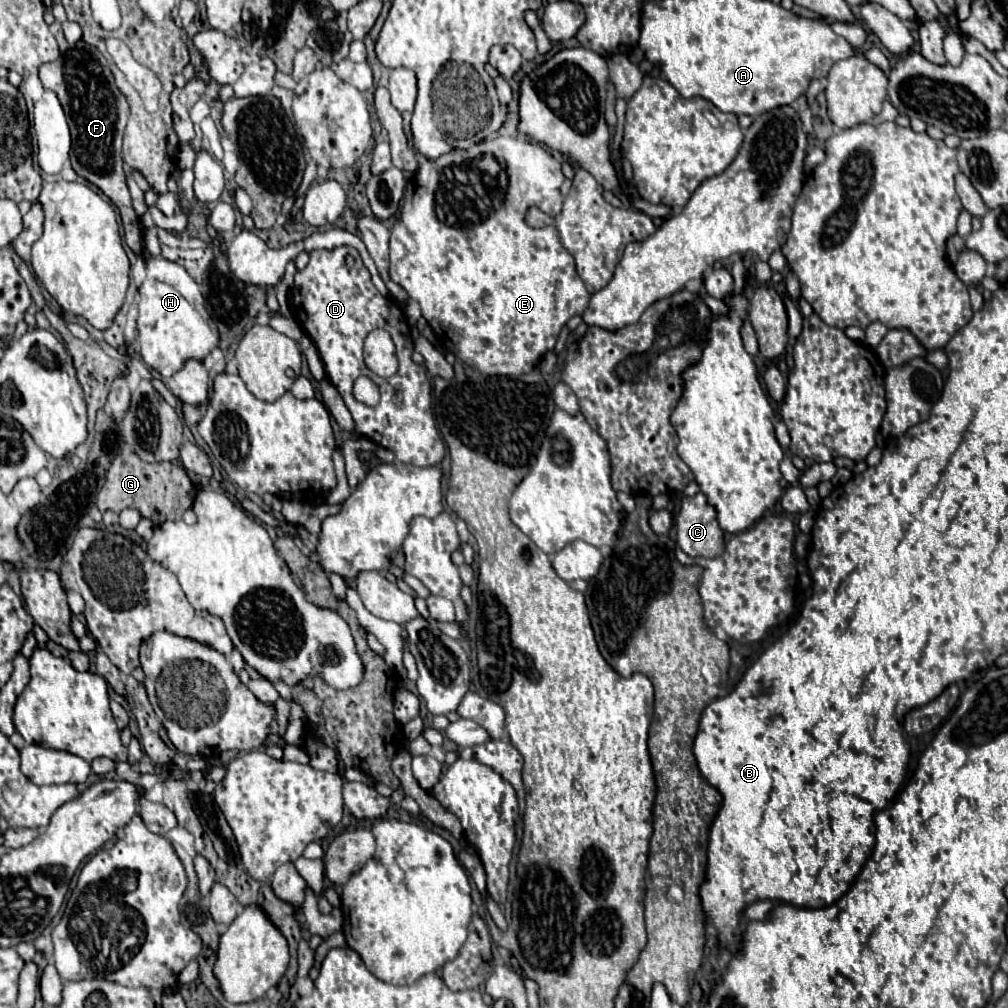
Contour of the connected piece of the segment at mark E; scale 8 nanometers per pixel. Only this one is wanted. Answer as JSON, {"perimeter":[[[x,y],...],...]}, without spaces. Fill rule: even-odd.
{"perimeter":[[[496,137],[496,143],[480,143],[474,145],[472,149],[454,149],[452,153],[440,157],[440,161],[430,163],[430,171],[426,175],[426,181],[418,183],[418,177],[408,181],[402,207],[400,207],[400,221],[392,227],[390,231],[390,279],[398,283],[400,287],[406,289],[406,293],[416,299],[422,307],[422,317],[428,321],[432,327],[436,339],[442,343],[442,347],[450,353],[454,353],[458,359],[462,359],[466,365],[476,367],[484,375],[524,375],[530,373],[542,359],[546,351],[552,351],[556,345],[556,339],[566,325],[566,321],[574,315],[582,315],[584,309],[588,307],[590,293],[586,291],[582,279],[576,273],[576,263],[574,257],[564,249],[560,235],[554,225],[542,227],[542,229],[532,229],[524,221],[524,213],[530,207],[538,207],[550,217],[556,217],[562,211],[562,193],[560,185],[564,183],[564,175],[560,171],[560,161],[556,161],[540,143],[532,143],[522,137]]]}

